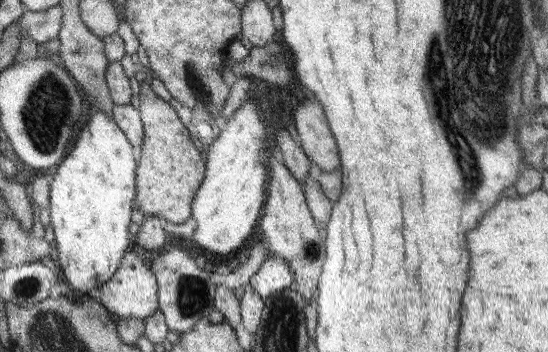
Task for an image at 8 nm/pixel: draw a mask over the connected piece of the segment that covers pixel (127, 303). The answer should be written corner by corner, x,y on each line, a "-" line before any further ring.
131,249
125,251
122,256
119,268
116,273
98,287
98,301
107,309
108,312
116,314
120,319
136,319
145,320
149,315
156,313
159,309
157,300
157,285
153,273
150,271
148,264
144,264

